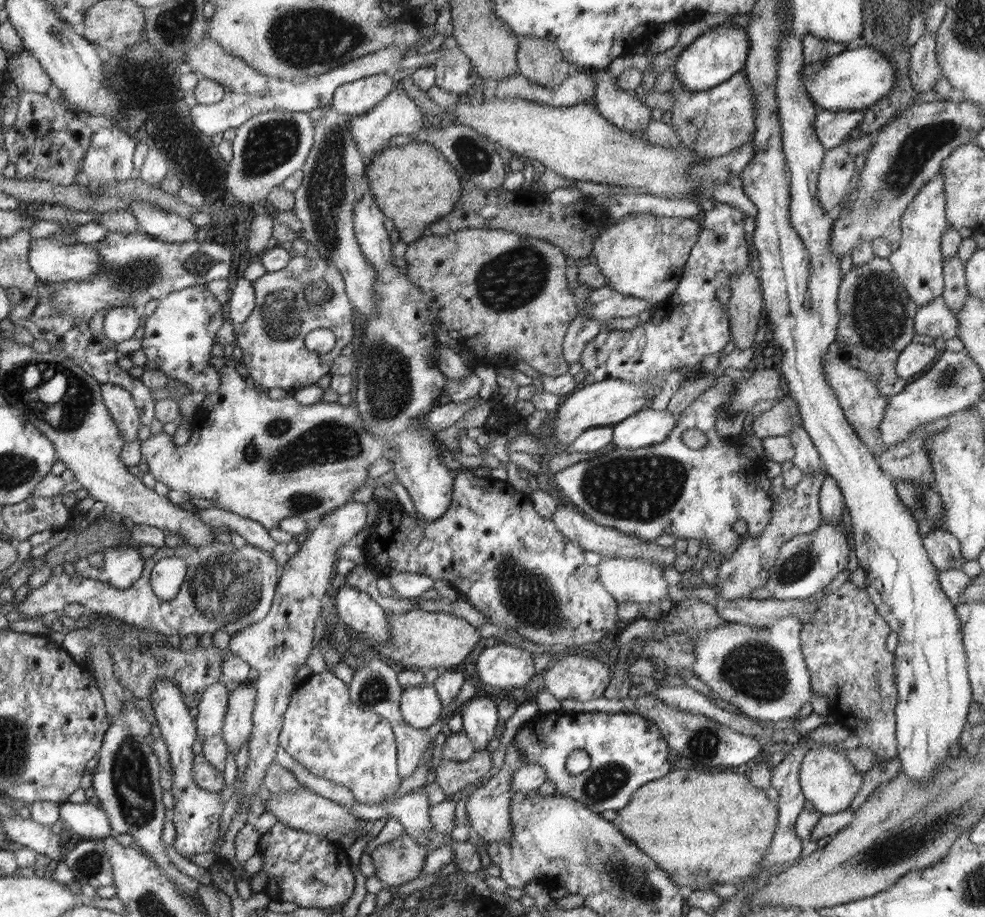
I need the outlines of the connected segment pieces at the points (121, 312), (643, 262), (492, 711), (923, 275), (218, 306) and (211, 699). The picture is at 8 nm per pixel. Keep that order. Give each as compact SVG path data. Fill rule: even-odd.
M134 308L109 309L104 316L103 329L106 336L114 343L130 340L140 326L140 318Z
M631 214L618 221L612 220L606 225L604 233L593 242L591 256L598 269L607 278L607 286L618 294L634 298L643 298L654 307L661 300L667 300L675 291L688 262L690 251L698 240L701 228L691 218L666 218L653 214Z
M487 695L473 696L460 712L463 731L477 751L486 750L494 735L501 729L497 706Z
M938 173L931 181L926 181L925 185L921 186L902 215L902 232L898 249L892 250L887 258L908 296L918 306L924 306L933 301L934 298L938 298L944 290L941 238L948 227L944 187L945 182L942 173Z
M200 285L189 286L188 289L182 289L178 292L173 292L167 295L162 300L159 300L160 303L157 306L157 309L154 311L151 317L147 318L146 324L144 324L144 335L141 339L142 350L150 350L150 352L146 352L148 356L150 356L150 360L154 360L154 366L143 366L145 370L162 370L164 374L170 374L168 378L174 378L174 380L179 380L183 382L183 384L187 384L189 386L189 392L202 392L205 396L209 394L214 394L218 392L221 388L221 369L212 368L210 359L215 358L212 356L212 348L218 344L218 338L222 338L222 326L226 326L226 320L230 322L227 318L227 309L226 304L223 306L222 302L218 301L218 298L214 297L212 293L207 289L207 287L200 287Z
M222 680L210 686L209 689L205 689L197 706L197 736L200 739L208 739L209 736L221 732L229 696L230 692Z

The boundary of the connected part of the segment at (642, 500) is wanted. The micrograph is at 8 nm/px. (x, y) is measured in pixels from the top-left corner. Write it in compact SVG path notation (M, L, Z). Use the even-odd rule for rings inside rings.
M722 374L716 379L716 382L705 390L688 408L685 408L680 416L677 418L676 426L671 430L668 438L664 442L658 443L657 445L652 445L646 448L641 449L622 449L615 447L614 450L611 450L609 454L606 454L598 459L584 460L580 463L575 463L573 466L567 467L565 470L560 470L558 473L554 474L554 479L560 490L563 492L564 496L568 498L568 502L572 502L578 510L581 510L588 518L590 518L594 523L600 524L601 526L608 526L609 528L618 530L627 536L634 536L642 541L650 543L655 543L658 537L664 534L672 534L676 537L677 540L686 539L689 540L698 540L700 545L708 546L710 549L709 558L713 560L720 560L731 552L732 549L735 549L737 546L740 546L744 543L746 538L756 538L762 533L768 525L770 525L770 517L772 517L772 497L770 493L764 492L758 484L756 484L756 478L764 473L763 462L758 462L748 458L740 452L738 449L739 440L732 440L727 437L723 437L722 433L719 433L716 430L715 422L717 412L725 405L729 400L731 400L731 394L735 389L736 380L728 377L725 374ZM688 428L698 428L704 432L707 436L707 444L700 449L690 449L680 438L684 430Z

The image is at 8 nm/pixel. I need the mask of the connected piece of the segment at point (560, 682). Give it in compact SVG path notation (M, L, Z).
M586 651L558 658L543 676L544 688L561 702L600 698L611 681L610 669Z

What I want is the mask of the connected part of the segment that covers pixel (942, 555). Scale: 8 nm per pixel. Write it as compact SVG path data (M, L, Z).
M934 529L922 538L922 543L930 560L938 570L962 568L967 561L958 538L944 529Z

